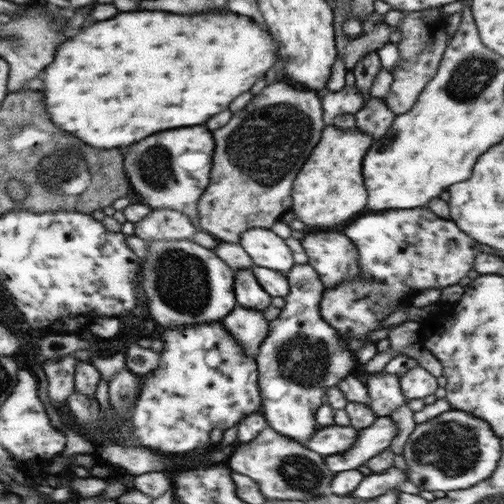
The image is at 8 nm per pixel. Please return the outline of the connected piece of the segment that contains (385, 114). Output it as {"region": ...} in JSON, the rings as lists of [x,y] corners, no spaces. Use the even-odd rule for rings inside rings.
{"region":[[[370,97],[354,114],[356,128],[369,134],[371,138],[381,138],[394,118],[393,112],[377,98]]]}

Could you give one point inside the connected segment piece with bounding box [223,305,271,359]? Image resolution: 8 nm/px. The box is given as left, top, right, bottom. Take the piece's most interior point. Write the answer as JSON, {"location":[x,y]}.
{"location":[250,327]}

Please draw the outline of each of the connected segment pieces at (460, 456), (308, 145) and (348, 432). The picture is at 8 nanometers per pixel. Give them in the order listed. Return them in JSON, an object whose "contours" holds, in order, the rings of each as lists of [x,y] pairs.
{"contours":[[[[451,409],[427,422],[417,424],[414,430],[409,433],[407,440],[403,444],[403,455],[405,462],[406,480],[416,485],[419,490],[441,490],[459,491],[473,487],[482,480],[490,478],[490,474],[497,466],[497,460],[501,456],[501,446],[499,446],[499,436],[491,432],[489,424],[471,413],[461,410]]],[[[279,81],[275,82],[275,84],[271,84],[271,86],[267,86],[267,88],[263,88],[261,94],[257,94],[257,96],[253,98],[253,102],[251,102],[245,110],[237,112],[237,114],[231,118],[231,122],[229,122],[227,126],[215,130],[215,140],[217,140],[219,148],[215,150],[215,176],[212,176],[211,185],[207,188],[202,196],[202,200],[199,200],[198,204],[200,217],[202,218],[201,228],[207,233],[210,233],[215,239],[220,239],[222,242],[225,240],[225,242],[237,244],[241,242],[242,234],[250,228],[269,229],[275,222],[280,222],[281,217],[284,214],[292,212],[291,206],[293,206],[293,198],[291,198],[291,194],[293,194],[293,182],[295,182],[299,170],[303,168],[303,164],[307,162],[307,158],[311,156],[311,152],[315,150],[315,146],[319,144],[321,132],[323,132],[325,124],[324,106],[321,106],[321,98],[315,94],[315,91],[297,90],[297,86],[291,86],[285,84],[285,82]]],[[[351,426],[321,427],[317,434],[313,436],[315,440],[309,444],[309,448],[323,454],[323,456],[345,454],[345,452],[351,450],[357,434],[358,430],[351,428]]]]}

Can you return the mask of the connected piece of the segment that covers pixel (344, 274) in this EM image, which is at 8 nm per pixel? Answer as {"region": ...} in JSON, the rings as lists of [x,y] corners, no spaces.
{"region":[[[321,232],[321,234],[311,234],[304,238],[305,240],[301,241],[309,255],[308,263],[319,273],[326,288],[334,288],[343,282],[354,280],[355,275],[361,275],[358,250],[349,236],[339,232]]]}

